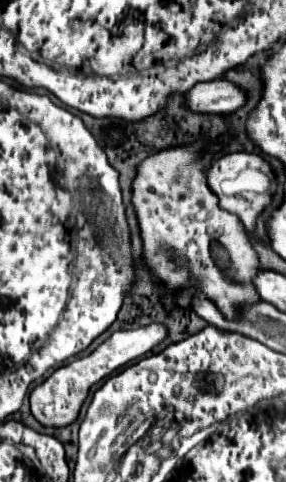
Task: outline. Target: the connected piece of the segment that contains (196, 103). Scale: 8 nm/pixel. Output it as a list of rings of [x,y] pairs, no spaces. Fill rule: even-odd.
[[[227,79],[197,83],[185,93],[185,105],[195,113],[233,113],[245,103],[247,93]]]

